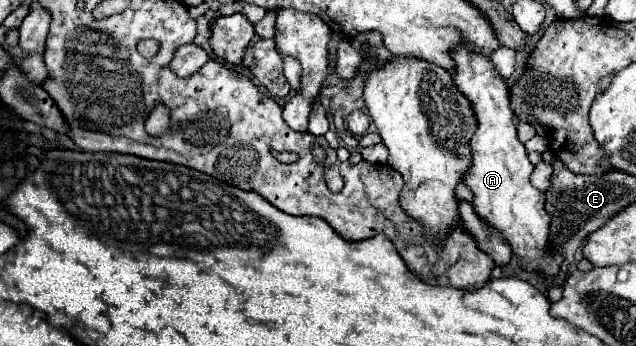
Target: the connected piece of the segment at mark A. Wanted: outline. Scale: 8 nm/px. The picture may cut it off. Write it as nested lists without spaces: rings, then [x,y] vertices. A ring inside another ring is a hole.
[[[464,42],[452,50],[454,60],[454,84],[474,106],[476,130],[470,138],[472,166],[464,172],[464,184],[474,194],[476,212],[498,228],[510,242],[512,252],[522,260],[524,270],[548,272],[548,276],[558,274],[562,258],[548,256],[548,226],[550,216],[544,210],[544,194],[530,184],[530,174],[534,166],[528,160],[524,144],[516,138],[514,114],[510,110],[508,84],[496,72],[492,60],[484,52],[470,50]]]

